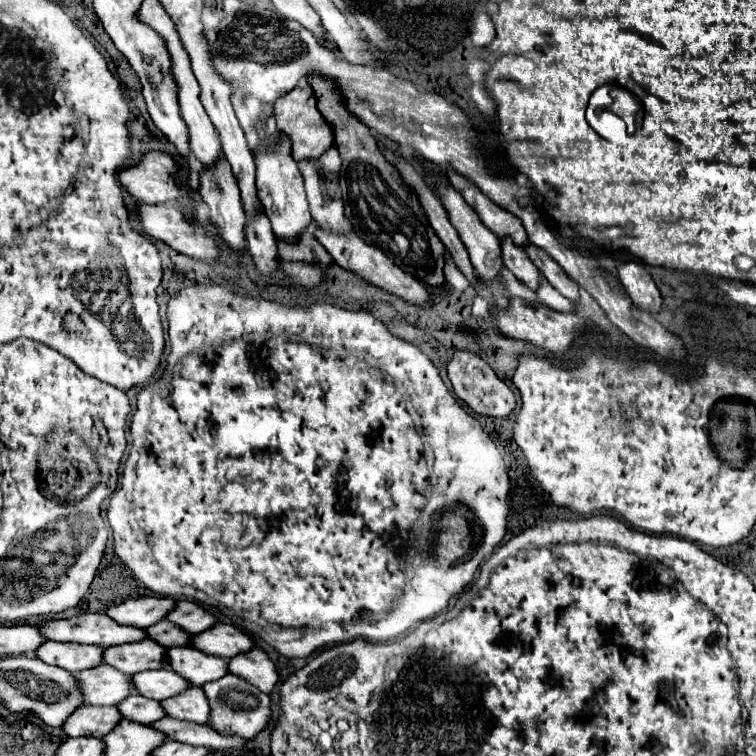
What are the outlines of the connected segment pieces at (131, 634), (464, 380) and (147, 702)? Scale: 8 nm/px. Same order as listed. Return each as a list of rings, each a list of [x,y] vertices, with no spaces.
[[[84,613],[72,619],[52,619],[38,623],[52,641],[72,641],[90,645],[122,645],[146,639],[146,631],[134,625],[120,625],[106,613]]]
[[[456,351],[454,359],[448,363],[448,377],[452,381],[454,393],[478,415],[504,419],[516,409],[516,397],[514,397],[512,389],[502,379],[498,379],[498,375],[490,369],[490,365],[486,361],[482,361],[474,353]]]
[[[136,693],[130,695],[128,699],[124,699],[124,703],[118,703],[118,709],[126,719],[142,723],[142,725],[152,725],[166,717],[160,701],[152,701],[144,695],[136,695]]]

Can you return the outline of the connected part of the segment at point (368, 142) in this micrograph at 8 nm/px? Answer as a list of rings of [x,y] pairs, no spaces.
[[[308,79],[308,83],[312,85],[312,89],[316,89],[318,109],[332,125],[336,137],[336,147],[342,157],[342,201],[346,209],[346,219],[350,219],[354,233],[368,245],[382,249],[382,253],[386,253],[396,263],[396,267],[412,275],[416,281],[426,283],[430,289],[444,287],[446,247],[438,239],[436,231],[432,231],[414,189],[406,185],[400,171],[384,159],[378,141],[374,139],[370,129],[364,123],[360,123],[354,115],[348,115],[334,83],[328,83],[328,79]]]

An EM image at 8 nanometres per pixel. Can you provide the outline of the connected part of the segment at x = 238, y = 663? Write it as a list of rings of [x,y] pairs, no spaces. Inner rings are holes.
[[[252,649],[244,655],[236,655],[228,663],[228,671],[244,677],[248,683],[256,685],[260,691],[272,693],[278,683],[278,671],[272,659],[262,649]]]

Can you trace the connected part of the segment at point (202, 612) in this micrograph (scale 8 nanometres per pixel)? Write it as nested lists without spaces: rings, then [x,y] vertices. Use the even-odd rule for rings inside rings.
[[[178,601],[176,603],[176,611],[172,611],[172,615],[168,615],[168,621],[180,625],[182,629],[186,629],[192,635],[198,635],[200,631],[208,631],[210,627],[214,627],[218,623],[218,619],[204,609],[202,605],[194,603],[194,601]]]

